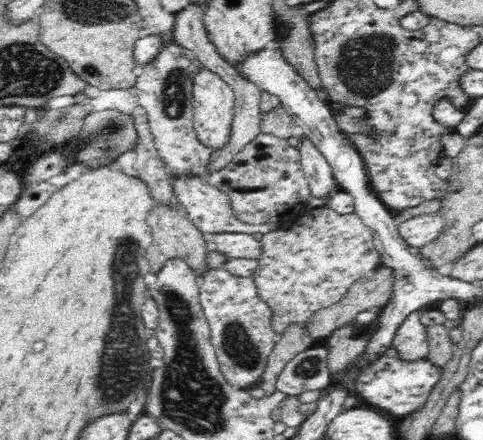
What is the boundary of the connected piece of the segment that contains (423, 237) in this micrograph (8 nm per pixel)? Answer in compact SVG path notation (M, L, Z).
M430 213L411 217L398 223L401 238L413 248L421 248L434 241L444 229L444 220L440 213Z

